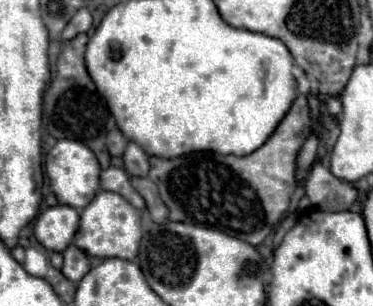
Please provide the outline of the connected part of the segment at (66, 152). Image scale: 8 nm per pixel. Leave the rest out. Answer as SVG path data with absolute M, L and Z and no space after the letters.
M67 138L59 140L45 156L45 172L49 176L49 184L51 184L57 200L65 206L81 210L83 206L87 206L87 202L91 202L91 198L95 198L95 194L99 190L101 166L99 166L95 154L79 140L67 140Z

